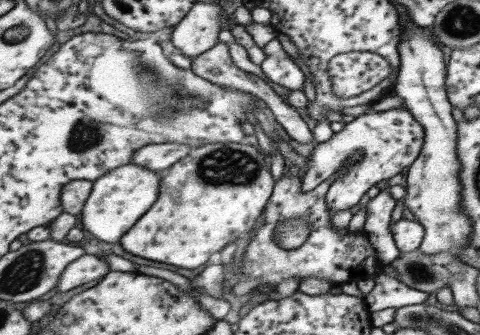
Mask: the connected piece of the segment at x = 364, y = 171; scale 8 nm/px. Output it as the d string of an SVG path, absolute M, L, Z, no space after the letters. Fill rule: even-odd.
M403 107L358 115L353 122L345 124L339 132L331 135L325 142L313 145L307 169L302 175L300 189L302 193L309 192L320 182L327 181L338 170L342 170L338 178L331 181L324 201L329 214L349 210L361 200L361 196L368 188L381 180L387 181L391 176L408 167L417 158L423 137L422 126ZM358 150L362 152L360 159L344 167L344 162Z

